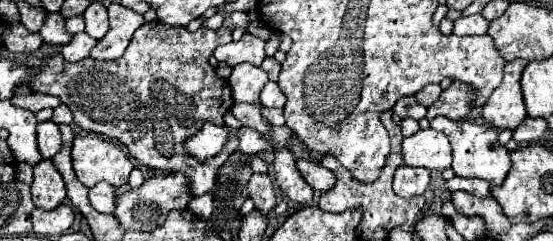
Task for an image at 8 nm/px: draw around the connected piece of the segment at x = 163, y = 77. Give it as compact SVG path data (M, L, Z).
M159 20L145 22L135 30L121 58L109 62L85 58L73 64L65 62L61 54L53 54L33 68L27 86L33 92L59 96L71 108L77 126L127 146L139 164L169 174L183 174L191 184L191 194L203 196L213 190L218 169L237 150L237 131L231 129L223 152L205 164L185 154L183 140L195 134L207 120L223 124L225 112L233 106L227 80L217 78L209 64L213 50L229 40L231 30L227 26L219 30L201 26L189 32L183 26L169 26Z

